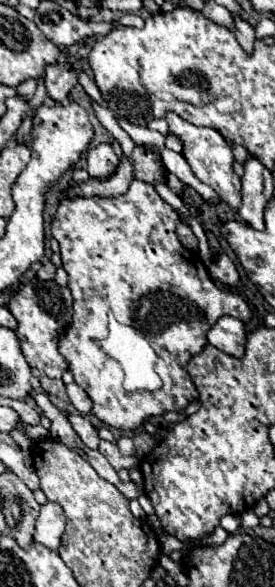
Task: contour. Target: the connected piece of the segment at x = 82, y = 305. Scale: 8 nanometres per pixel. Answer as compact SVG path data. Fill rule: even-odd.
M134 178L134 182L130 184L130 188L128 188L128 192L126 194L120 194L120 196L112 196L112 198L102 198L102 196L94 196L94 198L82 198L82 196L76 196L76 198L64 198L62 202L60 202L60 206L58 206L58 210L56 210L56 214L52 216L52 236L58 240L58 244L60 244L60 254L62 254L62 264L64 264L64 270L68 272L68 288L70 288L70 292L72 292L72 300L74 300L74 304L72 304L72 308L74 308L74 314L72 314L72 322L68 324L68 328L66 328L66 332L58 338L58 350L60 350L60 354L66 358L66 362L68 362L68 370L74 374L74 382L80 386L80 388L84 388L86 390L86 394L90 396L90 400L92 400L92 414L98 418L98 420L102 420L104 424L108 424L108 426L112 426L112 428L118 428L118 430L136 430L138 426L142 426L142 422L146 420L146 418L150 418L150 416L158 416L158 414L164 414L164 412L170 412L170 410L176 410L176 412L180 412L180 410L184 410L186 406L188 406L188 402L192 402L192 400L196 400L198 398L198 390L196 390L196 386L192 384L192 380L190 380L190 376L188 376L188 372L186 372L186 364L188 364L188 360L192 358L192 356L196 356L196 354L200 354L200 350L204 350L204 346L208 344L208 340L206 340L206 332L216 324L216 320L218 318L222 318L222 316L234 316L234 318L238 318L238 320L242 320L242 322L248 322L250 320L250 316L252 316L252 312L250 312L250 306L246 304L246 300L240 296L240 294L236 294L236 292L228 292L228 290L222 290L222 288L218 288L214 282L212 282L212 278L208 276L208 270L204 268L204 264L198 260L200 256L196 254L196 252L190 252L190 250L186 250L182 244L180 244L180 240L178 240L178 236L176 236L176 224L180 222L180 218L178 218L178 214L176 214L176 210L170 206L170 204L166 204L160 196L158 196L158 192L150 186L150 184L146 184L146 182L142 182L142 180L138 180L138 178ZM110 314L112 314L112 318L116 318L118 322L122 322L122 324L130 324L130 326L134 326L136 330L142 330L142 334L148 338L148 340L152 340L152 344L154 344L154 350L158 352L158 370L166 370L164 374L162 374L162 380L164 380L164 388L162 390L158 390L156 394L128 394L126 390L124 390L124 386L120 386L120 378L116 378L116 370L112 370L112 366L108 366L108 362L104 362L104 354L106 354L106 350L102 348L102 340L104 338L108 338L108 334L110 334L110 330L108 330L108 326L110 326Z

